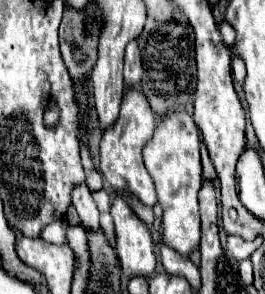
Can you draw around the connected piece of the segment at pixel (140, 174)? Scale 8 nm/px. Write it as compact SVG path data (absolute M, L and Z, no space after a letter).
M125 88L123 94L123 104L121 104L121 114L115 126L107 128L101 138L101 174L103 178L123 194L133 194L141 204L153 208L157 204L157 194L155 194L155 184L143 164L141 150L151 138L151 132L155 130L155 114L149 108L147 98L137 90L137 88Z

